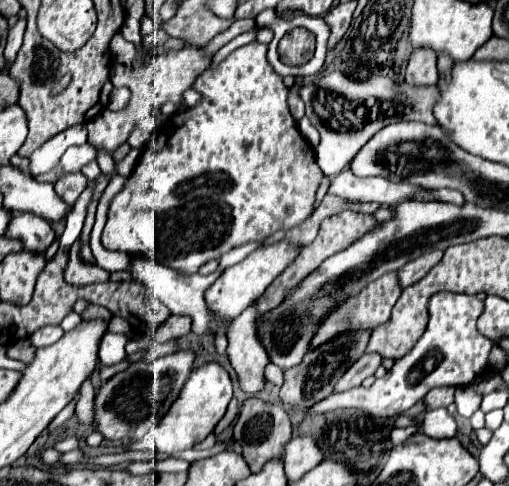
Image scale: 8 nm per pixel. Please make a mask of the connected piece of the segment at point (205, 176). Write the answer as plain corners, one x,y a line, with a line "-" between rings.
254,41
250,45
244,45
244,47
236,49
234,53
230,53
226,57
226,61
222,61
214,69
208,69
206,73
202,73
194,81
194,89
198,93
202,93
202,103
196,105
196,107
178,111
176,115
172,115
170,123
164,123
160,127
160,139
150,141
150,147
144,149
144,153
140,157
140,163
136,165
136,169
128,177
128,183
112,199
110,211
108,211
108,221
106,221
106,227
104,227
104,233
102,233
102,245
106,249
122,251
122,253
128,253
128,255
140,253
144,257
160,259
164,265
168,265
170,269
176,269
180,273
196,273
206,261
220,259
230,249
236,249
236,247
246,245
250,241
262,241
276,231
288,231
288,229
300,225
302,221
306,221
314,213
316,191
320,187
320,181
324,179
324,173
320,173
320,167
316,165
312,147
308,145
308,141
300,135
300,131
296,127
296,119
292,117
290,107
288,107
290,89
284,85
282,77
266,61
266,49
268,47
264,43
258,43
258,41

